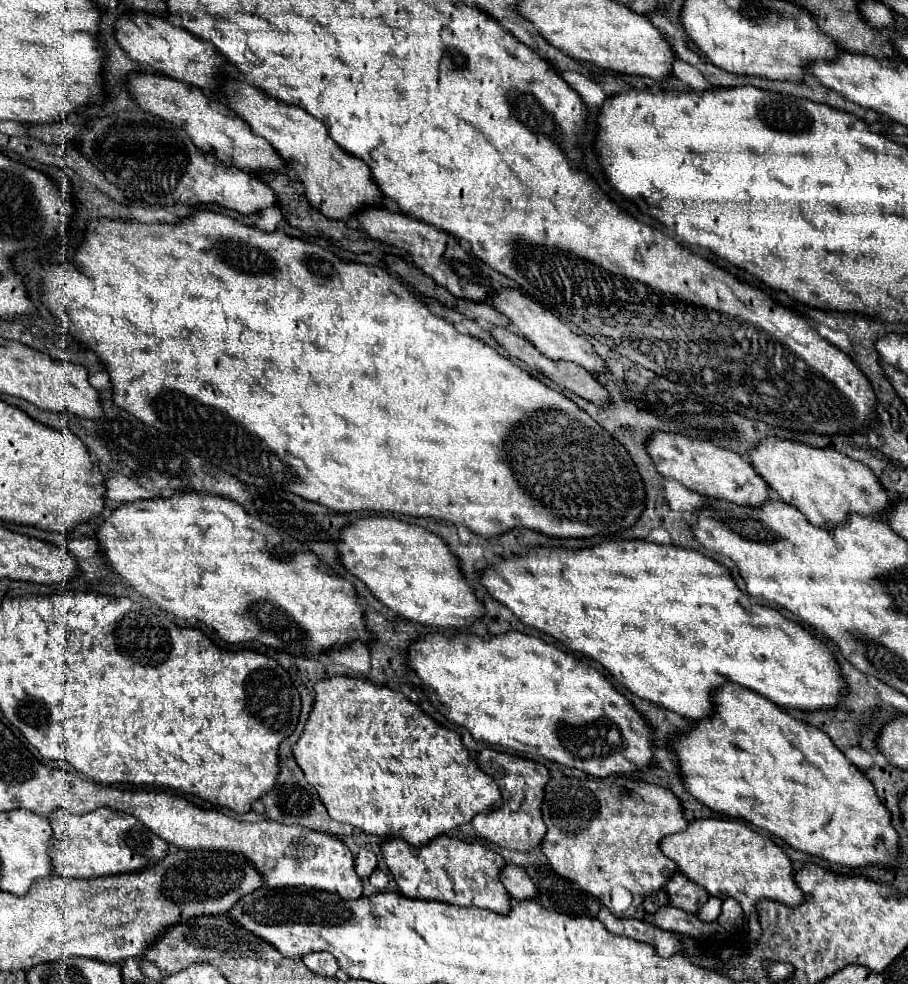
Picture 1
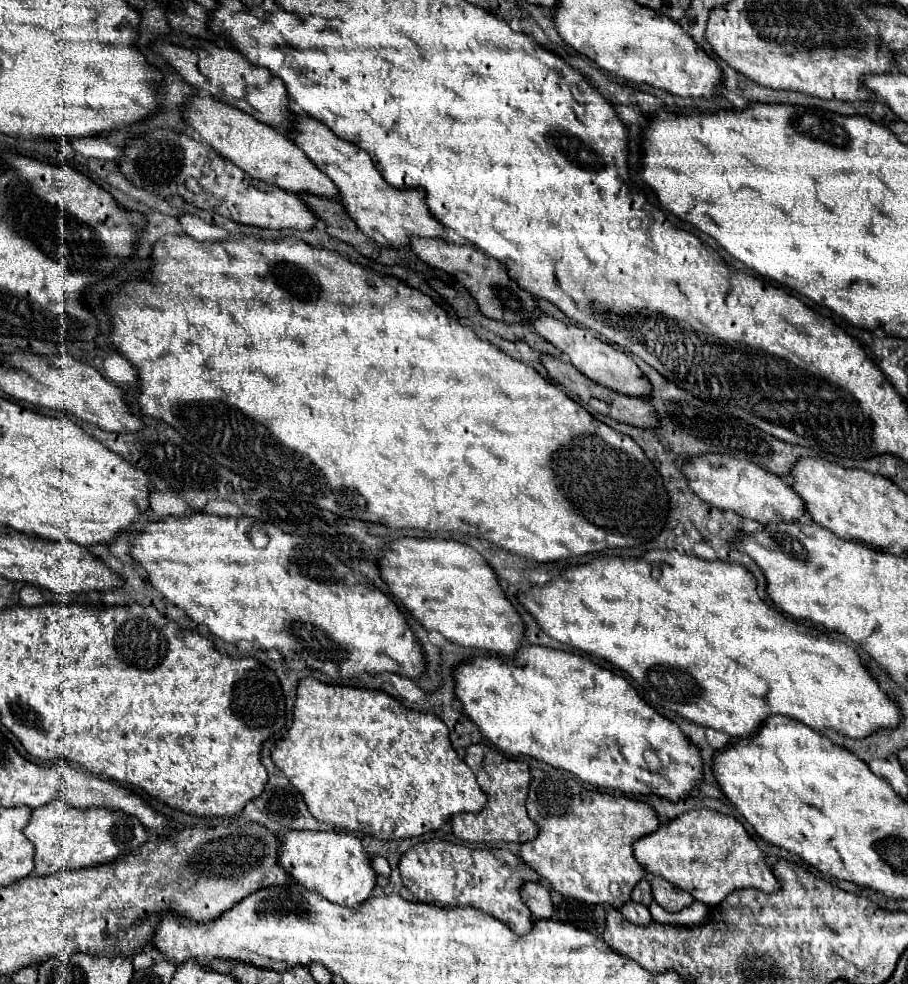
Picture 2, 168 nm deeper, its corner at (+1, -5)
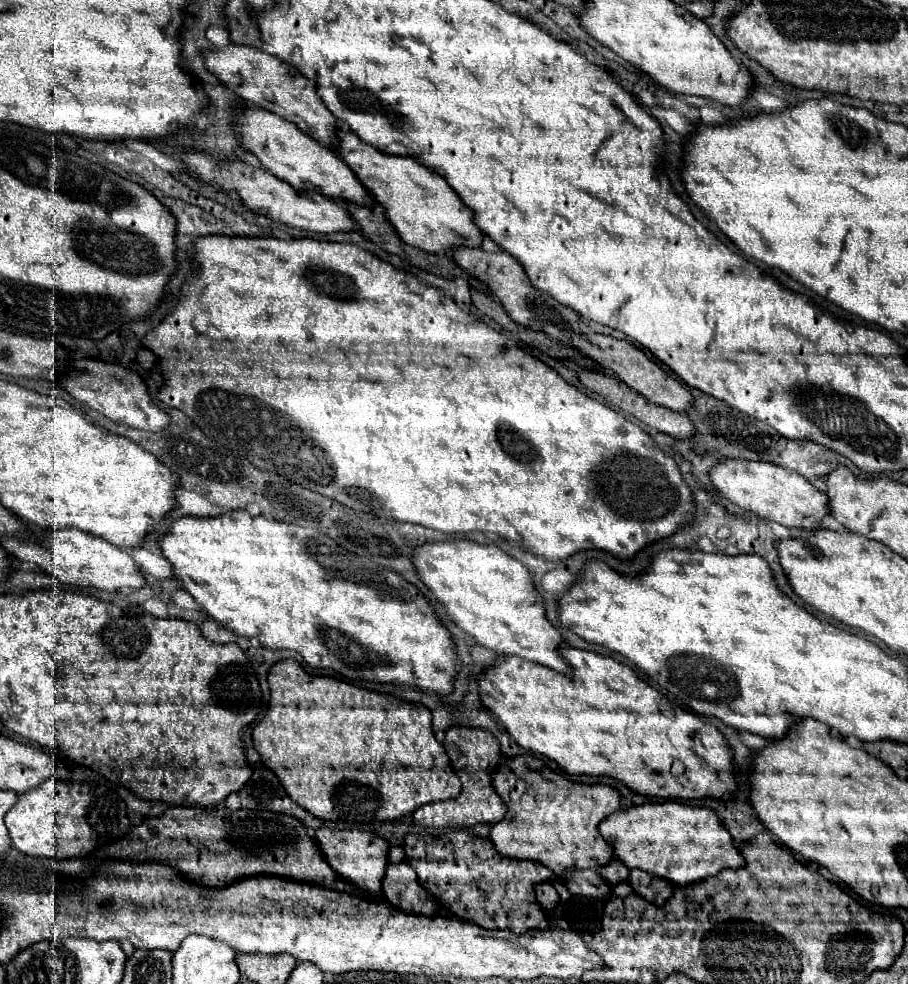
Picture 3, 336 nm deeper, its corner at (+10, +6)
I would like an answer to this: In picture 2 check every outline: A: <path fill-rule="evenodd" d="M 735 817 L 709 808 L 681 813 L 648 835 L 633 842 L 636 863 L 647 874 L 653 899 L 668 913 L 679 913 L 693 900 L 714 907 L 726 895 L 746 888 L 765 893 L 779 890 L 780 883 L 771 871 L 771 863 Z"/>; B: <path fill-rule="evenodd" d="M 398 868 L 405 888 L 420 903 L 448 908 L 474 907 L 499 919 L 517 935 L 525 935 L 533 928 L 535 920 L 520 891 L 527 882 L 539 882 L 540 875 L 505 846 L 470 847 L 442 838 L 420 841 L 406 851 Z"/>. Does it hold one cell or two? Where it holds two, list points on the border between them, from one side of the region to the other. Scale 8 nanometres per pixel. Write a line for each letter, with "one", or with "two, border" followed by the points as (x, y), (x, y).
A: two, border (649, 875), (656, 874), (665, 878), (675, 886), (686, 890), (694, 899)
B: one

